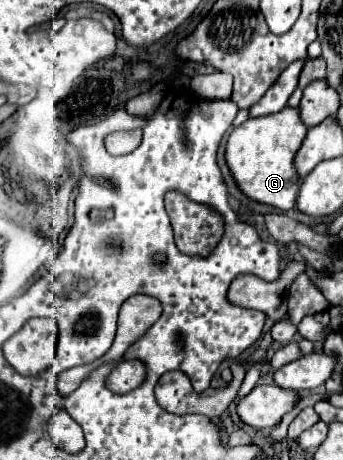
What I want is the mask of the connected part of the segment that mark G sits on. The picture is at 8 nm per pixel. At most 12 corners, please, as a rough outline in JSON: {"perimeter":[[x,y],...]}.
{"perimeter":[[299,109],[249,117],[225,145],[241,193],[293,209]]}

